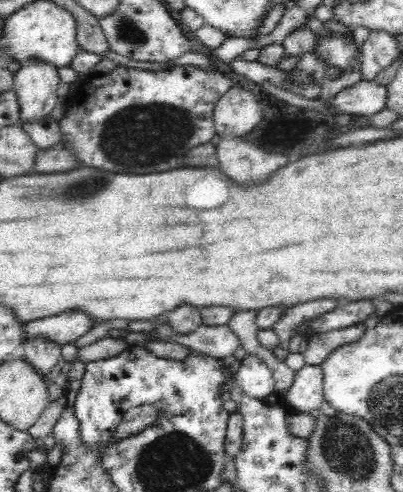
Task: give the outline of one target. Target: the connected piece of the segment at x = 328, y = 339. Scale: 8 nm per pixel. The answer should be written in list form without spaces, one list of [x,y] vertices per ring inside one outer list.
[[[359,323],[349,327],[331,330],[316,338],[311,338],[308,341],[307,349],[303,353],[306,364],[319,365],[337,347],[358,340],[366,332],[366,329],[363,323]]]

